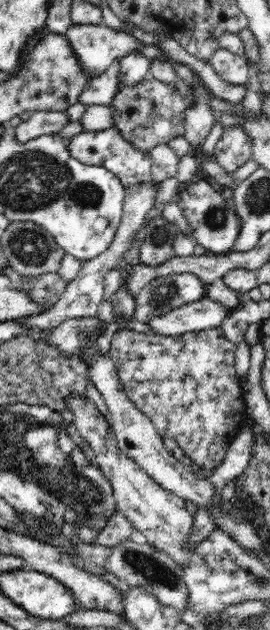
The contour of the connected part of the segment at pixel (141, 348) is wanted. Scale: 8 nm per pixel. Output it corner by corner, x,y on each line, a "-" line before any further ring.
221,328
174,337
121,329
111,335
107,355
114,362
128,400
154,422
159,435
176,441
183,454
197,466
212,470
224,459
227,447
248,419
240,387
242,378
235,368
236,348
237,345
228,341

